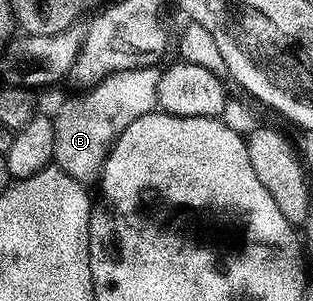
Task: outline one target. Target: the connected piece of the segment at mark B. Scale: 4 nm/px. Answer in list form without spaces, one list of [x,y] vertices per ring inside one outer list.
[[[158,66],[154,67],[134,67],[118,71],[112,75],[107,75],[99,83],[90,84],[80,95],[75,95],[72,99],[67,99],[59,107],[59,112],[54,112],[55,121],[55,157],[54,166],[60,167],[62,171],[69,173],[71,177],[84,185],[91,185],[100,178],[103,162],[107,159],[107,154],[111,151],[111,146],[115,144],[115,138],[133,121],[142,115],[149,115],[156,110],[159,98],[157,97],[157,87],[161,71]]]

